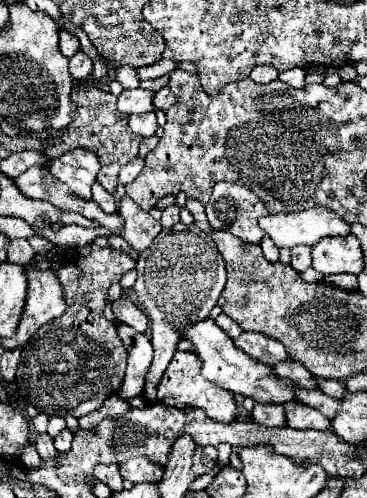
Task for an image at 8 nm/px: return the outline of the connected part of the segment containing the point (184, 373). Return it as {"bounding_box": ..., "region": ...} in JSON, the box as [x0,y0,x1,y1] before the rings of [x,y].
{"bounding_box":[157,352,237,422],"region":[[[175,352],[169,368],[165,370],[159,386],[157,386],[157,398],[159,402],[167,404],[167,406],[175,406],[175,408],[183,408],[185,404],[203,408],[207,412],[209,418],[217,420],[217,422],[233,422],[237,416],[237,406],[233,400],[233,394],[229,390],[223,390],[219,386],[215,386],[213,382],[205,380],[201,376],[201,358],[193,352]]]}

